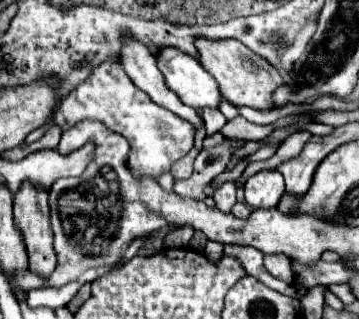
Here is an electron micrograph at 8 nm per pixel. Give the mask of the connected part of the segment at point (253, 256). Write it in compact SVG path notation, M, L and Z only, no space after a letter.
M224 245L224 253L226 255L236 255L238 259L242 259L242 265L244 265L244 269L246 269L246 273L248 275L252 275L252 277L256 277L258 281L262 281L266 287L270 287L270 289L274 289L274 291L280 291L280 293L284 293L284 295L290 295L290 297L302 297L304 293L306 293L306 289L302 287L302 285L288 285L288 283L282 283L282 281L278 281L276 277L272 277L266 269L264 269L264 263L262 263L262 259L264 259L264 255L262 255L262 251L258 251L258 249L254 249L254 247L238 247L238 245Z

